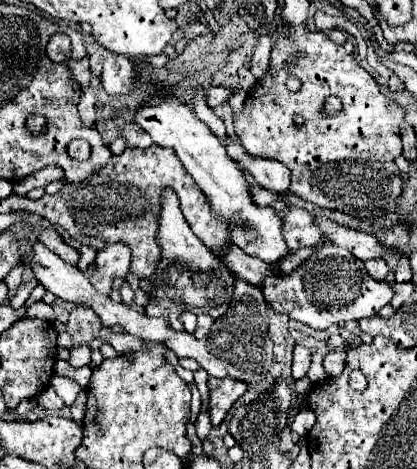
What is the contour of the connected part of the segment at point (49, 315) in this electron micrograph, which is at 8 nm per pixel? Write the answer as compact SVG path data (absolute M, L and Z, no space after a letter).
M42 301L35 302L28 307L24 318L42 318L43 320L53 322L55 320L55 314L50 305Z

